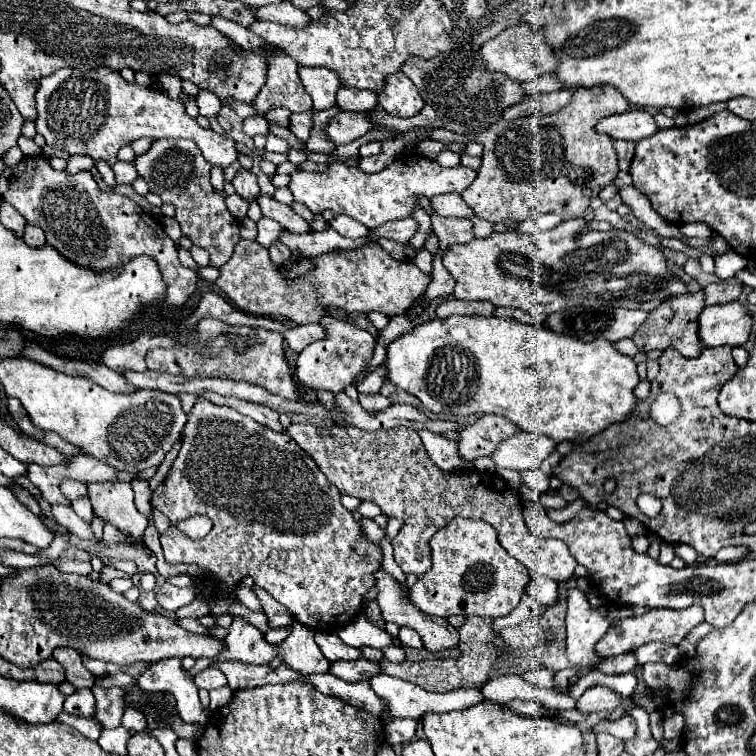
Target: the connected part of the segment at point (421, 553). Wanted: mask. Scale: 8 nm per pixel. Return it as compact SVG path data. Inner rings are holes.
M292 424L286 430L294 442L318 464L326 478L338 486L342 494L370 500L380 506L388 518L402 518L404 526L396 538L392 538L396 564L406 574L428 570L430 562L430 538L452 518L474 518L490 524L498 532L498 542L512 558L522 562L530 574L552 576L556 582L566 582L574 576L578 562L570 552L560 552L558 542L532 536L524 524L522 502L510 492L508 484L490 472L472 474L444 474L428 458L418 432L410 428L366 432L360 428L340 426L314 426L314 424Z

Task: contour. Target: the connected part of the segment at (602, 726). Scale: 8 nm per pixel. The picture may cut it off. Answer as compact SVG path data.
M626 714L626 716L622 716L620 720L600 720L592 730L594 730L596 734L598 734L598 732L606 732L606 734L612 734L612 736L616 736L616 738L620 738L620 740L628 740L628 738L634 736L636 726L634 726L632 716Z

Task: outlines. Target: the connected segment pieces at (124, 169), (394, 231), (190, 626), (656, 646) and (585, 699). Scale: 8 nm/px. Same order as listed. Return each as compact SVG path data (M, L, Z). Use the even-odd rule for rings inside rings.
M118 162L112 170L116 174L116 182L118 184L132 184L138 178L136 170L132 168L132 162Z
M398 218L392 220L388 224L382 224L380 228L370 228L366 240L378 242L380 238L388 238L388 240L396 240L396 242L408 242L414 234L416 234L418 222L414 218Z
M182 618L182 620L178 620L178 624L184 628L184 630L190 630L190 632L194 632L194 634L206 634L206 636L210 636L210 630L206 628L206 626L202 626L198 620L194 620L194 618Z
M650 642L640 646L634 652L638 664L646 664L646 662L664 662L664 664L674 664L676 660L680 660L678 648L672 644L664 644L664 642Z
M604 686L588 688L576 702L576 710L584 712L584 714L614 710L616 706L620 706L620 694L616 694Z

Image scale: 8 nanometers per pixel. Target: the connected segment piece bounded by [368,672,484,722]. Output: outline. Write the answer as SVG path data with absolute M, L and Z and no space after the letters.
M384 672L372 676L368 682L370 682L372 690L376 694L380 694L380 698L386 700L386 704L388 704L388 709L381 714L381 719L384 722L390 722L392 718L422 718L428 712L448 712L448 710L470 708L470 706L480 704L484 700L482 692L480 690L474 690L474 688L460 688L460 690L452 690L452 692L444 692L444 694L426 692L424 688L418 688L412 682L406 682L406 680L388 676Z

